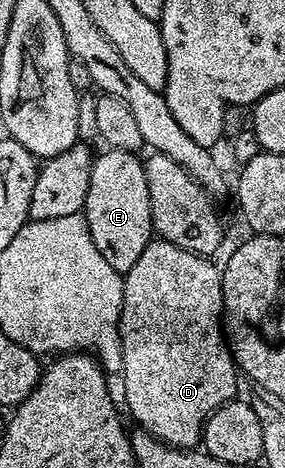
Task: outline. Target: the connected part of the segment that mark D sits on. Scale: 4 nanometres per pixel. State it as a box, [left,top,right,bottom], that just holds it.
[119,239,238,449]

